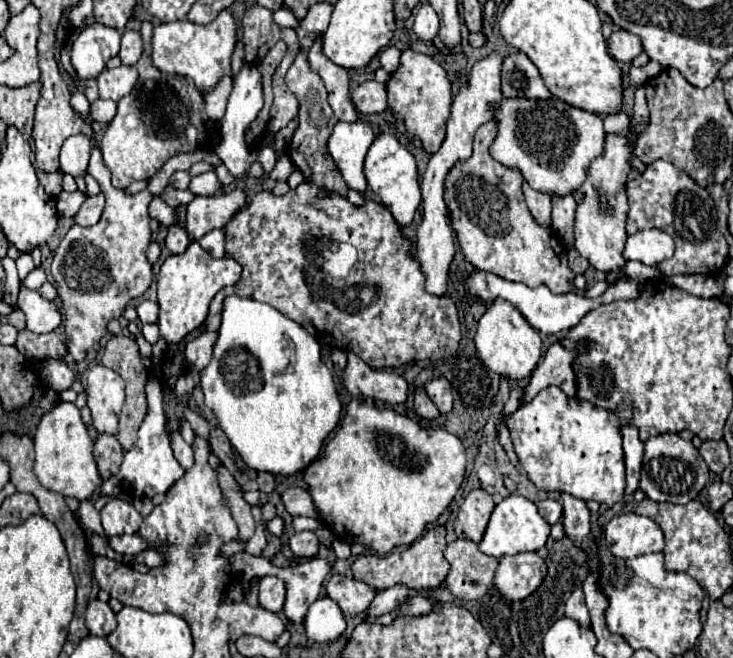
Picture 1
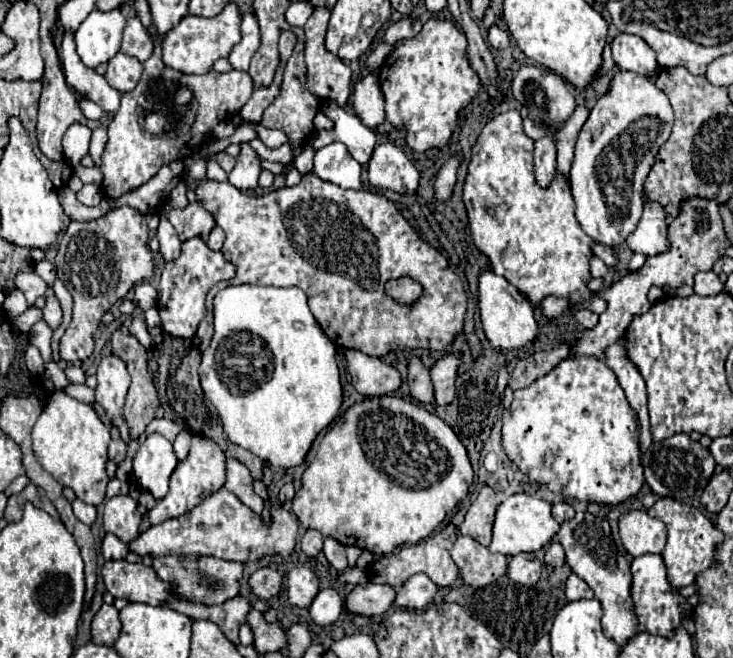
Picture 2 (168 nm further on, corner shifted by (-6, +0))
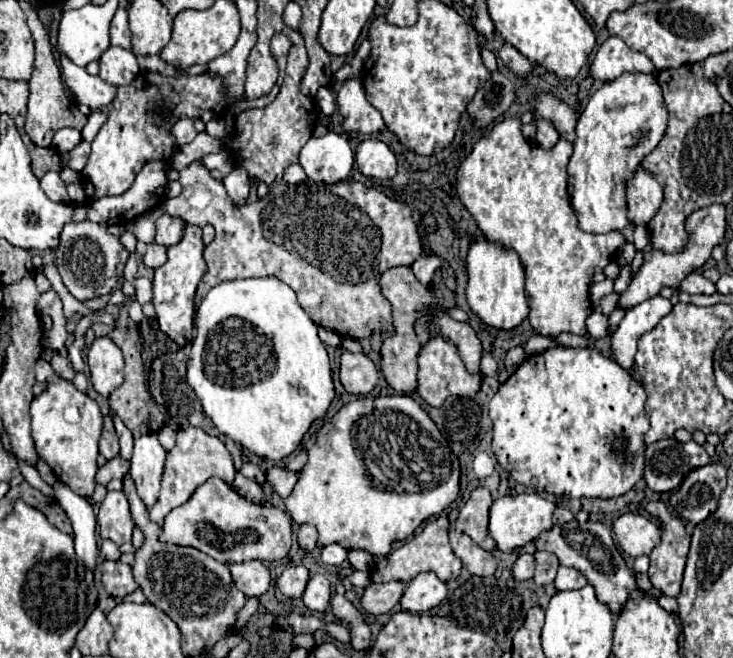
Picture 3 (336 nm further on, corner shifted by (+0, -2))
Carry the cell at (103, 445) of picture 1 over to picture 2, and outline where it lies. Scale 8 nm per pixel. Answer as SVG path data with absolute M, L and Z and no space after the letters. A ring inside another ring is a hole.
M111 427L111 443L109 443L109 459L113 459L117 465L127 457L127 443L119 437L117 427Z

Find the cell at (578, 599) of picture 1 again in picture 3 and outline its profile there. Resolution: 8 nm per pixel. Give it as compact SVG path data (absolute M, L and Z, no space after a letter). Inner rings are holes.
M559 565L557 569L557 577L555 577L555 587L559 591L567 591L567 589L581 589L587 583L585 575L581 575L581 571L573 569L573 567L565 567Z

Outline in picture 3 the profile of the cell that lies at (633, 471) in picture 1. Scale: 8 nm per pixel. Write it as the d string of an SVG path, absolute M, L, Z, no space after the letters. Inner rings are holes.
M655 295L645 303L639 303L637 307L629 309L623 321L619 323L617 331L611 335L609 339L611 345L605 355L631 371L639 337L651 331L671 309L673 309L673 303L661 295Z

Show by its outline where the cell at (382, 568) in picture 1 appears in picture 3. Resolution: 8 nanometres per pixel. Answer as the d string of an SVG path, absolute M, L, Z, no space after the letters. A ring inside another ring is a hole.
M439 515L435 519L429 519L419 535L415 535L411 541L403 543L401 547L393 549L389 555L385 555L383 559L377 561L377 565L371 571L373 581L375 583L385 583L385 581L403 581L403 583L409 583L411 579L415 579L423 571L433 571L445 583L455 581L459 577L463 565L461 565L461 559L455 557L455 553L453 553L453 549L449 545L447 529L449 529L447 515Z

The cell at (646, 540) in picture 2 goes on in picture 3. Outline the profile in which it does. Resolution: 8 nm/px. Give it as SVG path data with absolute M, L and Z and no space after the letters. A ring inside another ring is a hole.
M639 513L621 515L613 523L613 533L617 535L621 549L631 557L649 555L653 547L657 547L657 543L661 541L659 527Z

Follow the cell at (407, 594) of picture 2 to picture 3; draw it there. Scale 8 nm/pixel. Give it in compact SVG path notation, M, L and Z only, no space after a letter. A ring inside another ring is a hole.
M419 573L407 583L401 607L411 613L423 613L437 607L447 597L447 585L435 573Z

